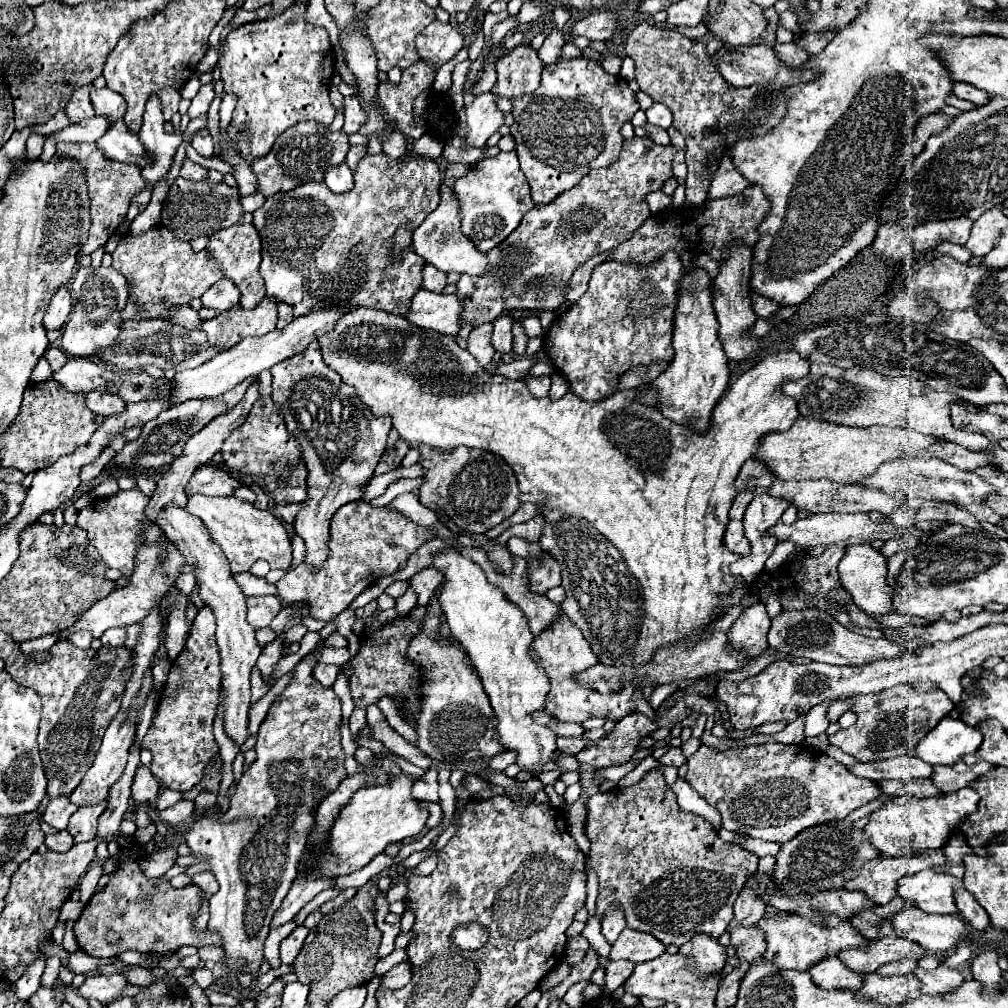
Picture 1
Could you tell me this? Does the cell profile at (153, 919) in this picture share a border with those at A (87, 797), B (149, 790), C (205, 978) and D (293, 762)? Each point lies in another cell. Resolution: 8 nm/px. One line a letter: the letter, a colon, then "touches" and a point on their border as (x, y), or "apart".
A: apart
B: apart
C: apart
D: touches (218, 933)

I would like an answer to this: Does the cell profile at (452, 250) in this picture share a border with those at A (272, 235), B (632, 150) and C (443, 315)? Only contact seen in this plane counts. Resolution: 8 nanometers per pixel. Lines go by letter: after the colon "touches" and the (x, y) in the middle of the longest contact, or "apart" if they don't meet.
A: touches (435, 209)
B: touches (480, 274)
C: apart

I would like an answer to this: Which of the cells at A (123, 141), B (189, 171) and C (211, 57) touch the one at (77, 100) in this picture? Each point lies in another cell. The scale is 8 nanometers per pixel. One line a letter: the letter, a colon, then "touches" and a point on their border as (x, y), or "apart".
A: apart
B: apart
C: apart

